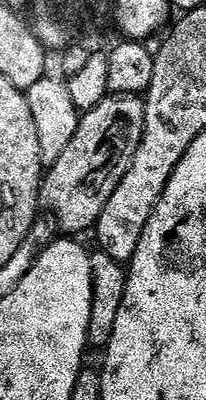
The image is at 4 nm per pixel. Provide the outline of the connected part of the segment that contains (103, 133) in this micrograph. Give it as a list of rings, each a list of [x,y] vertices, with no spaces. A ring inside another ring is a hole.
[[[110,94],[96,108],[85,111],[64,152],[45,171],[40,191],[45,209],[55,210],[63,224],[74,230],[91,229],[140,148],[145,119],[146,104],[137,94]]]

